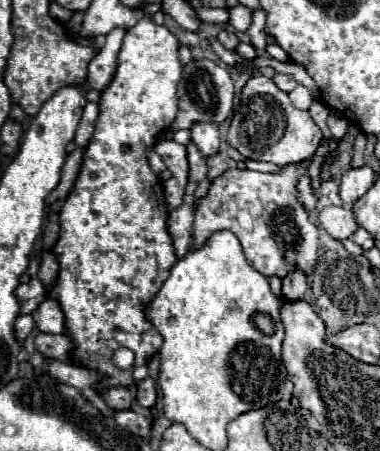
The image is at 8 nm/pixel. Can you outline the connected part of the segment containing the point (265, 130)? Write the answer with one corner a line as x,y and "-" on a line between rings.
252,76
244,90
242,102
234,112
232,124
228,128
228,144
236,148
246,160
272,162
282,166
294,162
310,162
322,142
322,132
314,124
308,112
292,106
288,94
278,90
278,86
266,76

